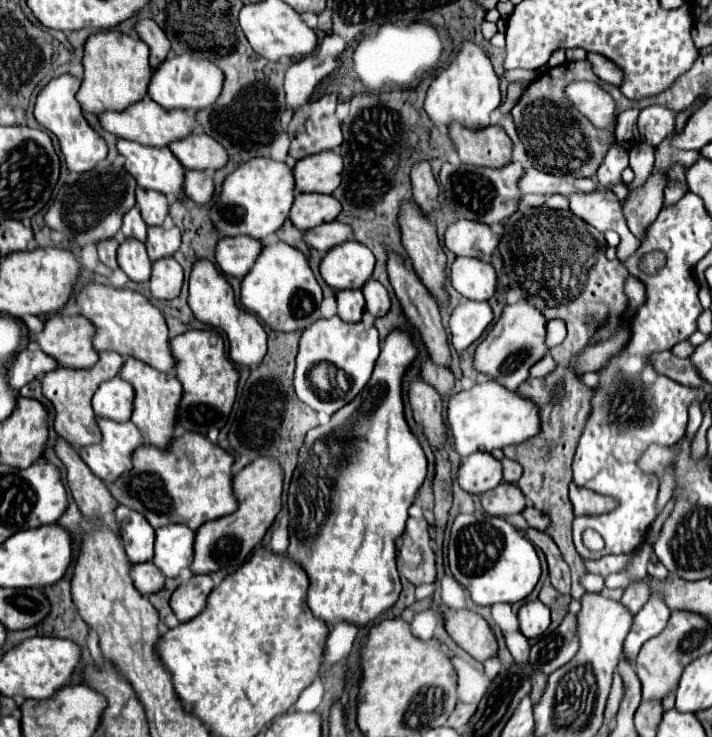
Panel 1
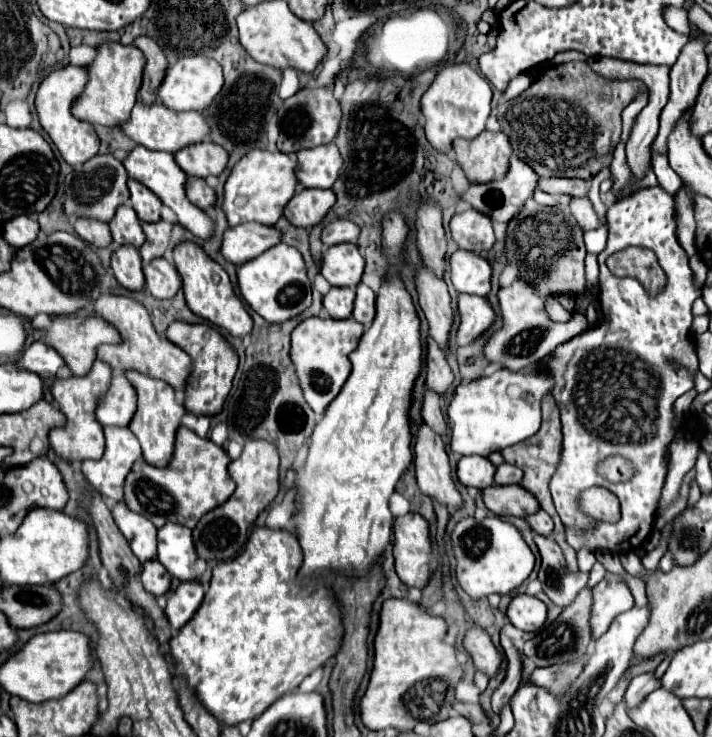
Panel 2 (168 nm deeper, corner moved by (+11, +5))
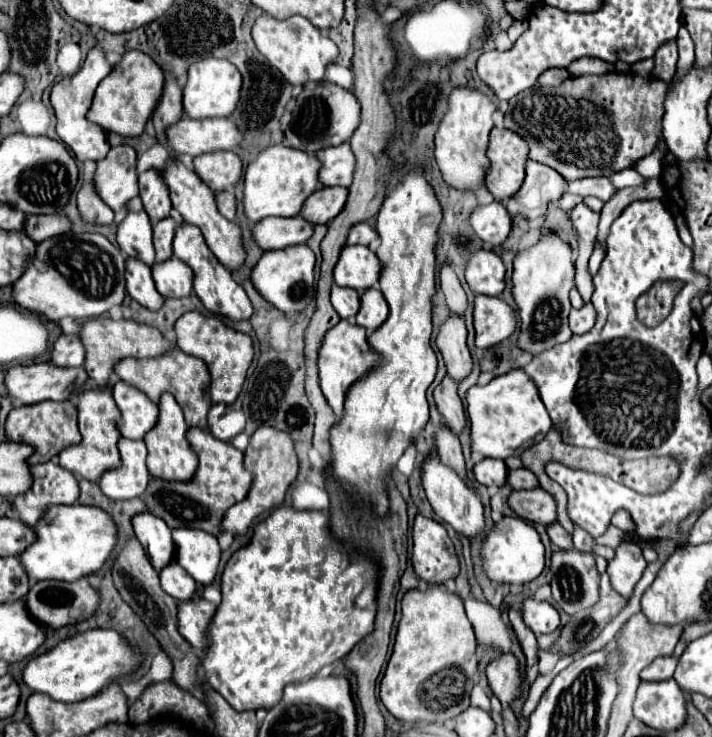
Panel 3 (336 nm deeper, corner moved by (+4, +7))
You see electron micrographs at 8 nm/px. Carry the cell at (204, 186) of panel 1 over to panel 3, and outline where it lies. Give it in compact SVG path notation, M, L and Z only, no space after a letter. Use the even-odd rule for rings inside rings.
M223 190L223 192L215 192L215 202L217 202L217 208L219 212L227 218L227 220L235 220L235 196L233 196L233 190Z

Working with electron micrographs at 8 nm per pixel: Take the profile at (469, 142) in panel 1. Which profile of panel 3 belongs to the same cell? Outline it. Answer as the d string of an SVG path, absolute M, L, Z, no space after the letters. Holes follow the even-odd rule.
M493 128L487 146L489 168L485 174L485 186L495 196L495 200L505 200L513 196L525 176L527 144L521 136L507 128Z

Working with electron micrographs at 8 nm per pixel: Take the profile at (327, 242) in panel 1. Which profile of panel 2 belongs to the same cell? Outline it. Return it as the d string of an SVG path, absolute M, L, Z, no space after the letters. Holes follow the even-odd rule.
M336 220L324 228L322 242L326 246L334 246L334 244L342 244L342 242L356 242L358 234L360 234L360 228L354 222Z

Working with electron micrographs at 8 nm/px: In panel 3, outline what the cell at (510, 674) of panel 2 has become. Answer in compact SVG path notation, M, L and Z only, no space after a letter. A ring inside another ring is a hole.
M509 610L509 622L513 626L513 632L521 644L521 650L527 658L527 666L525 666L525 680L527 682L533 682L537 678L537 640L535 640L535 634L525 626L523 618L519 612L515 610Z

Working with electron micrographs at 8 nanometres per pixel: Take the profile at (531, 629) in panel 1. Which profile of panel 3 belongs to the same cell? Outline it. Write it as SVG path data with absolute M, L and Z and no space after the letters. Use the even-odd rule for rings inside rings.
M535 598L523 600L523 620L535 634L553 632L559 626L559 612L549 602L539 602Z

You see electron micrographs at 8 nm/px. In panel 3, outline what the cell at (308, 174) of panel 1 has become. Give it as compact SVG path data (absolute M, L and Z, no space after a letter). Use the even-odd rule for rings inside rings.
M347 142L339 146L323 148L321 152L315 152L315 156L321 162L319 182L323 186L349 186L351 184L355 156Z

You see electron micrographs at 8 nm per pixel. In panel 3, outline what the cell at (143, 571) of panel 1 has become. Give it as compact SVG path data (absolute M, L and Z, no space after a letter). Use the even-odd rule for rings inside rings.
M169 562L161 572L159 572L159 578L161 578L161 588L173 596L177 602L183 602L191 596L197 594L197 584L195 580L191 580L191 576L187 576L183 572L183 568L179 568L179 564Z

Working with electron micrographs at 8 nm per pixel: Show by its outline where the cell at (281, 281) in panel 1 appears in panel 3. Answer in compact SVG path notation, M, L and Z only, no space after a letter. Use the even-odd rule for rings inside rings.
M307 244L299 246L287 246L281 250L271 250L263 252L261 260L255 264L251 270L251 282L255 290L277 310L291 314L291 312L301 312L305 310L311 300L315 298L315 288L313 288L313 268L315 268L315 254Z

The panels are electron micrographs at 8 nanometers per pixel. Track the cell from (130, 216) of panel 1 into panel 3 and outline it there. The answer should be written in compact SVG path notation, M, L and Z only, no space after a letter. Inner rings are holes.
M145 210L129 212L125 216L125 220L117 226L117 244L127 256L141 258L149 266L155 262L153 232Z

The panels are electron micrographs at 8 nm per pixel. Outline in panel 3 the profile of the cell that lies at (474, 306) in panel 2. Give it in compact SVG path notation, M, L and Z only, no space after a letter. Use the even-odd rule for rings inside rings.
M477 294L473 324L477 332L475 336L477 348L491 348L515 332L517 320L515 312L501 298Z

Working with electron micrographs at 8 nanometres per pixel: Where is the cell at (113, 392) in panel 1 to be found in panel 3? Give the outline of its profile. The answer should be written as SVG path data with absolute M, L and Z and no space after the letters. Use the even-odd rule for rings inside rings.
M119 380L113 386L113 398L119 406L121 418L117 420L117 428L121 436L131 440L141 440L157 422L159 408L151 402L139 388Z

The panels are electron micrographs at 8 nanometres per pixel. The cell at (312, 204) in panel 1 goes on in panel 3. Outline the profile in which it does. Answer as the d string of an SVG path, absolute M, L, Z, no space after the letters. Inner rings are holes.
M341 186L317 188L305 200L299 216L309 220L311 224L327 224L343 210L345 200L347 200L347 188L341 188Z

